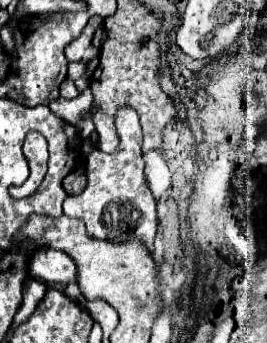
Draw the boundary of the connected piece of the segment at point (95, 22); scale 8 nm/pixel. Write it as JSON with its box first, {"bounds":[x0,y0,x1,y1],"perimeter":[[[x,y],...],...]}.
{"bounds":[65,16,103,62],"perimeter":[[[97,16],[89,18],[85,30],[81,30],[81,34],[73,42],[69,42],[69,46],[65,48],[65,58],[69,58],[69,62],[89,62],[91,58],[99,56],[99,50],[91,44],[91,38],[101,24],[103,24],[101,18]]]}

